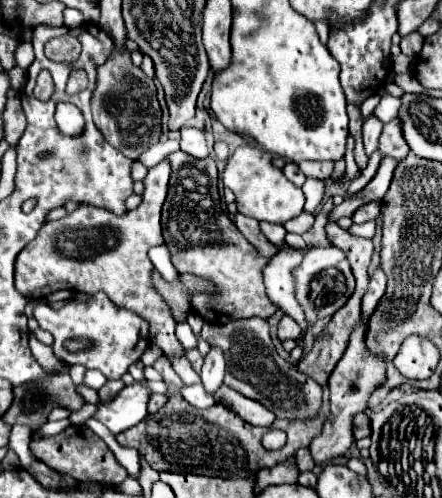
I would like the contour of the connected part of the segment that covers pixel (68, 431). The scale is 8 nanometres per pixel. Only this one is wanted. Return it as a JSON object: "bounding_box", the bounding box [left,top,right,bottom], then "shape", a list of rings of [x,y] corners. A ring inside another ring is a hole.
{"bounding_box":[30,426,127,482],"shape":[[[69,426],[57,436],[32,440],[30,450],[37,460],[47,464],[51,470],[73,476],[77,482],[123,482],[127,478],[125,468],[115,460],[107,444],[87,426]]]}

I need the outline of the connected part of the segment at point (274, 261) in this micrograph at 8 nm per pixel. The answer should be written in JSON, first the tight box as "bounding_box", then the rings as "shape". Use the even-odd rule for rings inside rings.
{"bounding_box":[263,248,305,330],"shape":[[[285,248],[279,254],[275,254],[275,258],[271,258],[269,264],[263,268],[263,278],[269,300],[277,304],[279,310],[293,316],[305,330],[303,310],[293,296],[293,270],[299,266],[301,260],[303,254],[299,250]]]}

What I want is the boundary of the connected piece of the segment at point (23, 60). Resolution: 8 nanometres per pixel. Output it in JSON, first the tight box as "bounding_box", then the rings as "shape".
{"bounding_box":[15,42,33,68],"shape":[[[21,42],[15,52],[15,66],[29,68],[31,62],[33,62],[33,46],[31,46],[31,42]]]}

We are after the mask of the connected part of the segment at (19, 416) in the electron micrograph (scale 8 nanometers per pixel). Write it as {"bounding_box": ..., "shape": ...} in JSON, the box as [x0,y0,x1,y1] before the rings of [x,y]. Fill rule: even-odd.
{"bounding_box":[5,372,85,430],"shape":[[[69,372],[51,374],[47,380],[29,382],[25,386],[17,386],[15,400],[11,408],[5,412],[5,424],[25,424],[31,430],[37,430],[47,422],[49,412],[55,406],[65,406],[71,412],[79,410],[85,402],[79,394],[75,394],[75,384],[69,378]]]}

